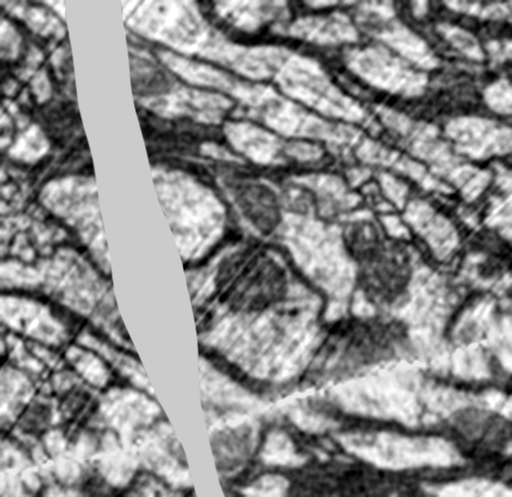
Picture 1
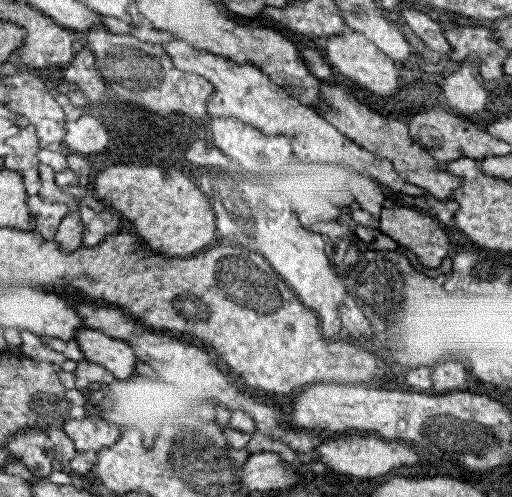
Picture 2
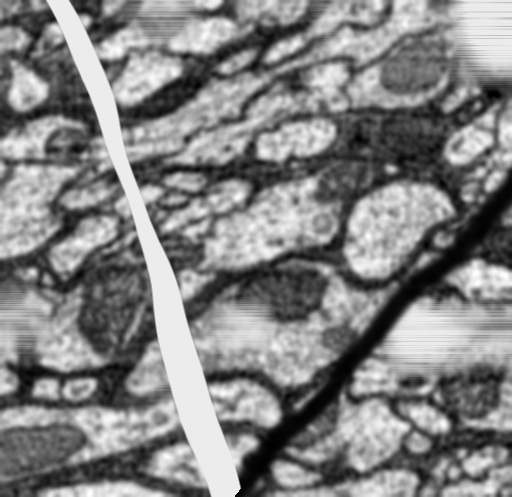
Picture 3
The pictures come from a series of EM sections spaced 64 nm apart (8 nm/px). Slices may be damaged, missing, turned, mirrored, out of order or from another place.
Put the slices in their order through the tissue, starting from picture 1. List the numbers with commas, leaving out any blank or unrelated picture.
1, 2, 3

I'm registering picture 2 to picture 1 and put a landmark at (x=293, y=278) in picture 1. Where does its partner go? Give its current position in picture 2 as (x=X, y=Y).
(x=281, y=291)

